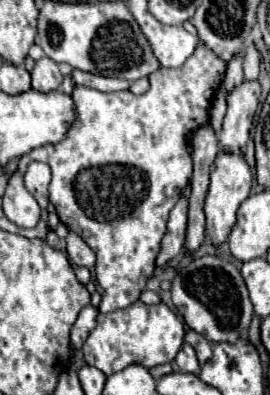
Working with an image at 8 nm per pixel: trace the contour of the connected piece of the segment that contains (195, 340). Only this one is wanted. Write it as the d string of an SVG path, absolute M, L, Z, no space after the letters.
M187 331L185 343L189 343L189 345L195 349L197 359L199 359L201 365L211 357L211 343L209 343L203 335L199 335L199 333L195 333L195 331Z

